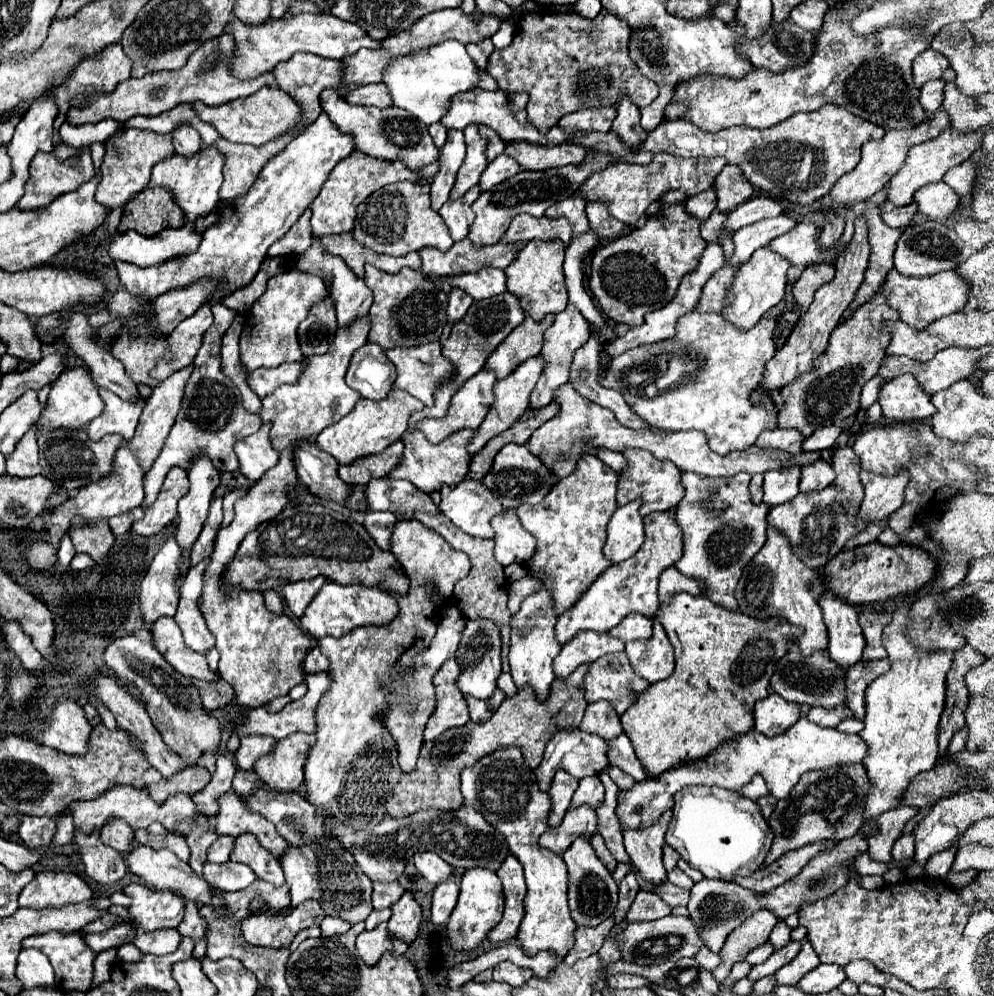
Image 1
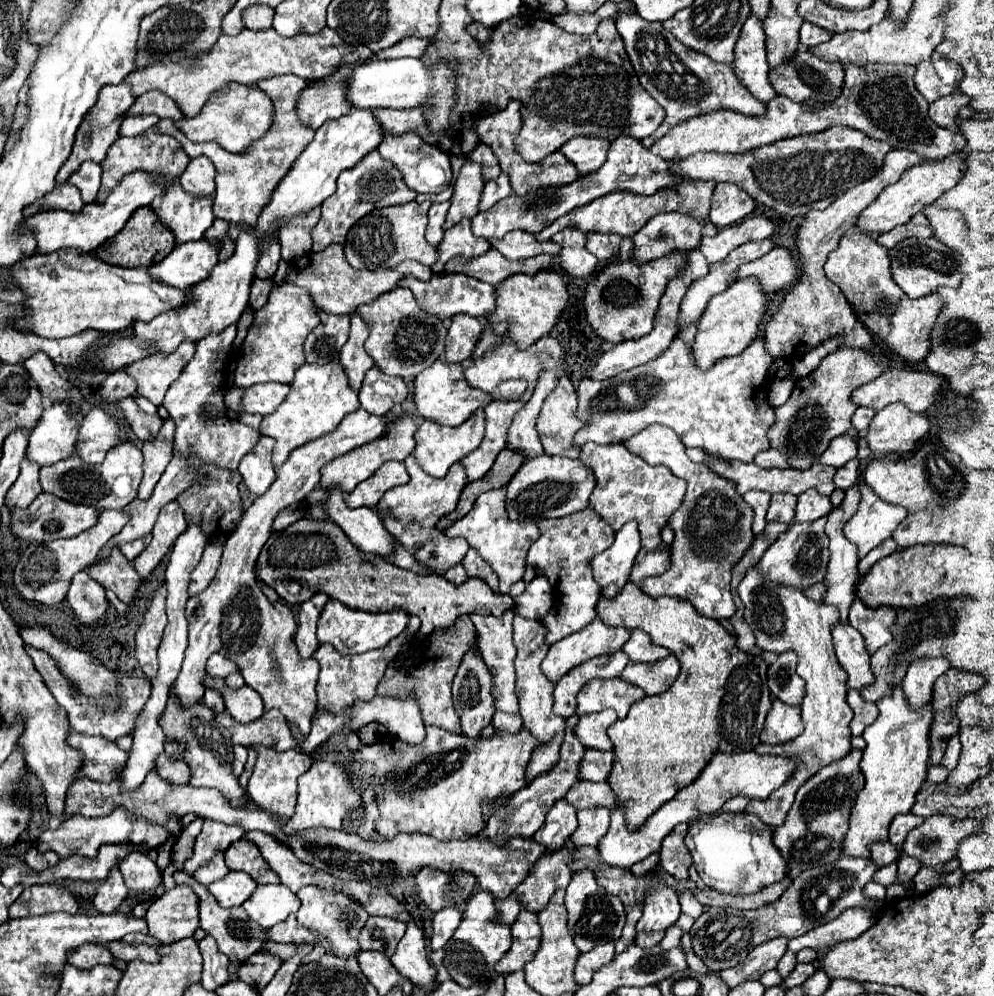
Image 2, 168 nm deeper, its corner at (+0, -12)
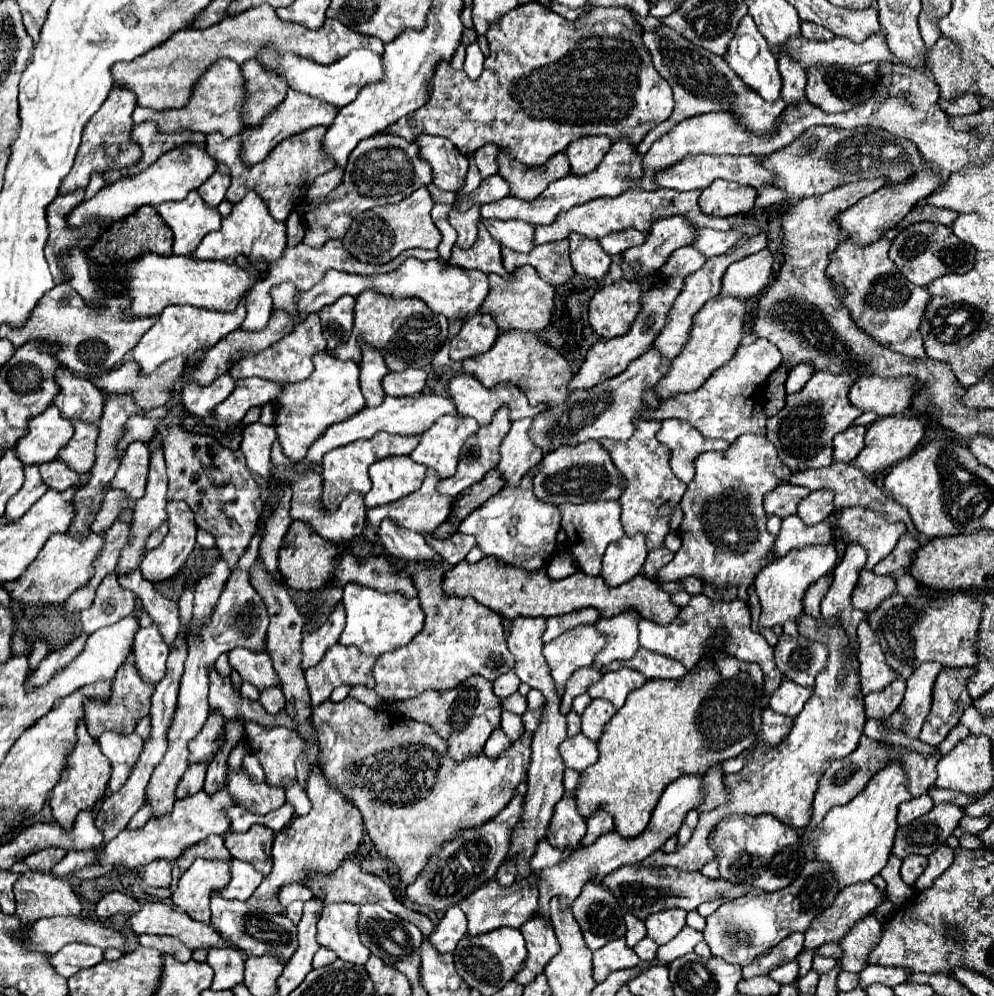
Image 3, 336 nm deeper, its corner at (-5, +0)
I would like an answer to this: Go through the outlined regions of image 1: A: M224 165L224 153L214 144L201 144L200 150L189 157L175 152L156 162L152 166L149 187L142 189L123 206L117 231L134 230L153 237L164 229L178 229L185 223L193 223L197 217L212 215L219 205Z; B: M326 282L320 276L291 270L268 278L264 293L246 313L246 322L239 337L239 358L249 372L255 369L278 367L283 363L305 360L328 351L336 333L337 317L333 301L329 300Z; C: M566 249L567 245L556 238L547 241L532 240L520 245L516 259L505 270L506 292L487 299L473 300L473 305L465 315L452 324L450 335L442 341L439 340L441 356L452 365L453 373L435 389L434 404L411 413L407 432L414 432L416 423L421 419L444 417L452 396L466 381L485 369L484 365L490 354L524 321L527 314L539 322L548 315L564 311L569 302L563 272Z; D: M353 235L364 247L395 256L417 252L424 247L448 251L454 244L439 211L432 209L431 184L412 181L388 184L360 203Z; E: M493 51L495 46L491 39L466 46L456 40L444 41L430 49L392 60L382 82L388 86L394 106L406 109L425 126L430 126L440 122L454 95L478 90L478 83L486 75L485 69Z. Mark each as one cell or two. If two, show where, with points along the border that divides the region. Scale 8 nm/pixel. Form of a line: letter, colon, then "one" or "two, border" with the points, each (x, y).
A: two, border (149, 186), (165, 187), (173, 195), (173, 199), (183, 212), (187, 222)
B: two, border (327, 296), (315, 302), (309, 308), (307, 314), (297, 327), (297, 343), (305, 357)
C: two, border (507, 290), (519, 299), (520, 306), (527, 313)
D: one
E: two, border (466, 46), (465, 49), (468, 54), (485, 71)

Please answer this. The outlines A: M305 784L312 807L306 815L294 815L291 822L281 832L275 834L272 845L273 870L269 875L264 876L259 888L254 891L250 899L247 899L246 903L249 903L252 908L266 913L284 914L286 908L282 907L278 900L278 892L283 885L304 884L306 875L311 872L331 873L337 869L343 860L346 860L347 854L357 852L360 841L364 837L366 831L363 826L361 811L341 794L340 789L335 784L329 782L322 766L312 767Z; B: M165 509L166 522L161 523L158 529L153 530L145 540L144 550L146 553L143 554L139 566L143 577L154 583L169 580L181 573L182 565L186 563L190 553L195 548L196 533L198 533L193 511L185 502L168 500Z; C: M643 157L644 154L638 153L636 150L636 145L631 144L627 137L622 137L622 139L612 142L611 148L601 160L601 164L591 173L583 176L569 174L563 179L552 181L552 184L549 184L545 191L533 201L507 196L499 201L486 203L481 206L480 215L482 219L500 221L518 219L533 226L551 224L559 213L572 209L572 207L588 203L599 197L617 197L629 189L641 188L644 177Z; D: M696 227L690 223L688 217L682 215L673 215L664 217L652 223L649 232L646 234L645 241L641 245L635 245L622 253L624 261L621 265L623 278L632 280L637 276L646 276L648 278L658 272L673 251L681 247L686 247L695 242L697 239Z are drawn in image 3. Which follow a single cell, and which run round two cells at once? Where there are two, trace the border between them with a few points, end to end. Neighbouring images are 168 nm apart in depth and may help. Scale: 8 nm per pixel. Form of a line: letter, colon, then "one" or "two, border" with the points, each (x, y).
A: one
B: two, border (166, 522), (167, 529), (160, 542), (146, 551)
C: one
D: one

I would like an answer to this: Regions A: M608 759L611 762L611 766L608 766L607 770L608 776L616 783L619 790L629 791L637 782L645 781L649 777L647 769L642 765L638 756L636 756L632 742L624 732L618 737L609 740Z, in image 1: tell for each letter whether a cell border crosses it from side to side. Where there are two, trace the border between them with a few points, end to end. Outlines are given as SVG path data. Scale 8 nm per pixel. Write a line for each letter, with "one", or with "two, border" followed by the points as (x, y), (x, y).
A: two, border (611, 766), (619, 766), (636, 782)

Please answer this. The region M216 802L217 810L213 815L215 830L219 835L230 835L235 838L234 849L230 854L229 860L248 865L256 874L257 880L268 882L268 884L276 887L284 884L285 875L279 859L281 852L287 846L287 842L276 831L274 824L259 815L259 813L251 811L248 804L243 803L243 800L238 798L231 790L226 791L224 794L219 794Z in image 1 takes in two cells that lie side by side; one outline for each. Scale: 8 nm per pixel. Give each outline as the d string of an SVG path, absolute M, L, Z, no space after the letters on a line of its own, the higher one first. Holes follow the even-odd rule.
M231 790L219 794L216 798L215 830L219 835L239 837L242 833L252 833L264 849L280 859L281 852L287 846L286 840L276 831L268 819L250 810Z
M242 833L235 837L234 849L229 860L248 865L256 874L257 880L276 887L285 882L280 860L268 852L268 849L264 849L252 833Z

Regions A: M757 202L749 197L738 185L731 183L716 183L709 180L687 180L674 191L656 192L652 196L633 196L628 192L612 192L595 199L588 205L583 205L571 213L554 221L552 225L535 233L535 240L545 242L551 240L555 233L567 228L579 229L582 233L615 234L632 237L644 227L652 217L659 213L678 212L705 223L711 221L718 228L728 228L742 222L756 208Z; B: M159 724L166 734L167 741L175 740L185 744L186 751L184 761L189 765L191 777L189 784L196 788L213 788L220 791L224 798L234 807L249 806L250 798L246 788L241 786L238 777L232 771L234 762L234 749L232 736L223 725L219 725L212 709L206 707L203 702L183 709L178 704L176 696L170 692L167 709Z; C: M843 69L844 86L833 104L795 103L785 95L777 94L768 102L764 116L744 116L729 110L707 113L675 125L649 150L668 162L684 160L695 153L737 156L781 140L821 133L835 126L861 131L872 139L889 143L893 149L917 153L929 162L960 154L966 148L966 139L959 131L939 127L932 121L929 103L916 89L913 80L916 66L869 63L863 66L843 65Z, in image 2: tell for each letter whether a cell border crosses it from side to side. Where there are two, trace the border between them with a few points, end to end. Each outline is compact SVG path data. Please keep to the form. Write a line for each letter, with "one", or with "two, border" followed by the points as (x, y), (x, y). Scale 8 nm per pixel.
A: two, border (717, 184), (713, 188), (709, 203), (709, 220)
B: one
C: one

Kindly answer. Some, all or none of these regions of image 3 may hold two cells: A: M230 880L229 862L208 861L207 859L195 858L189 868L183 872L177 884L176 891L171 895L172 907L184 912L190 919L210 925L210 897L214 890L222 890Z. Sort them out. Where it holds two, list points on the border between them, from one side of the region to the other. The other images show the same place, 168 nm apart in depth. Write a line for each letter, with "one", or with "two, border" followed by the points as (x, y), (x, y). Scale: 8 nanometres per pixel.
A: one

